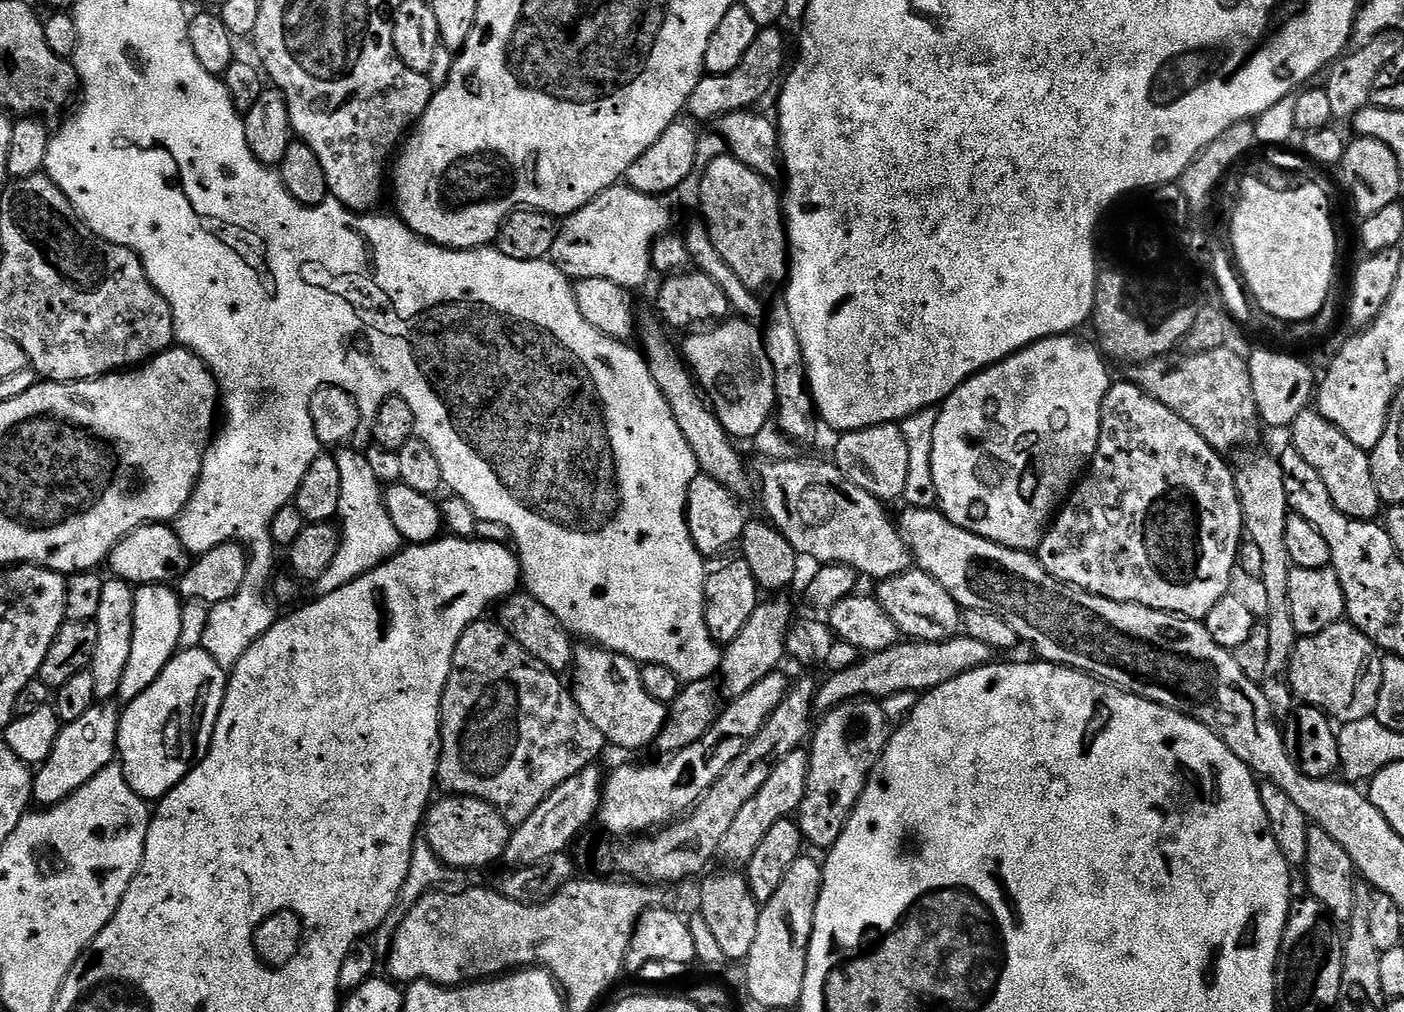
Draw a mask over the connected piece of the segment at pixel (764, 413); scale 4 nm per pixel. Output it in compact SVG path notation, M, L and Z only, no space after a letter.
M736 316L699 332L687 335L690 337L684 344L682 342L682 354L699 387L705 393L716 388L714 411L729 436L737 441L759 437L776 410L775 373L764 347L761 329Z

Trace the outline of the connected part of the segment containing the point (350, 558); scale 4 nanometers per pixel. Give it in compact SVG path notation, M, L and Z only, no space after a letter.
M348 446L339 449L334 457L338 464L338 470L340 470L342 492L364 492L362 498L360 496L358 498L350 498L350 496L341 498L343 504L348 504L344 516L355 518L358 522L343 525L339 552L334 556L334 561L330 562L326 573L315 581L314 588L316 588L317 595L325 596L328 593L333 593L334 590L341 589L342 586L348 585L361 577L362 574L368 573L370 569L384 564L385 561L392 559L397 552L401 551L404 544L397 526L385 508L384 486L383 483L380 484L373 464L364 455L351 448Z

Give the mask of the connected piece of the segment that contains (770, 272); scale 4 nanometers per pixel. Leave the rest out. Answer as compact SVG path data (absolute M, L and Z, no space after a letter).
M731 154L714 158L709 164L703 165L702 172L704 174L700 178L700 184L698 183L698 209L700 208L703 224L708 228L710 242L722 254L723 261L750 289L768 288L783 280L785 283L790 276L790 249L782 196L777 185L762 174L750 170L750 166L742 166L742 162L738 162Z

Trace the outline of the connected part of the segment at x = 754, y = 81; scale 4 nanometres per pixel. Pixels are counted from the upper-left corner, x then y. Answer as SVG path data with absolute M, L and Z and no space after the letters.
M779 27L760 29L760 33L754 38L754 43L750 45L750 50L746 50L746 58L742 58L742 62L738 62L738 66L734 66L734 70L730 70L730 74L701 76L698 86L694 86L694 94L690 94L688 99L687 115L692 115L693 121L715 122L726 114L734 114L743 108L751 109L753 106L759 105L756 103L772 87L774 87L773 89L777 87L778 81L785 71L784 59L788 56L788 44L784 41L784 36L780 31Z

